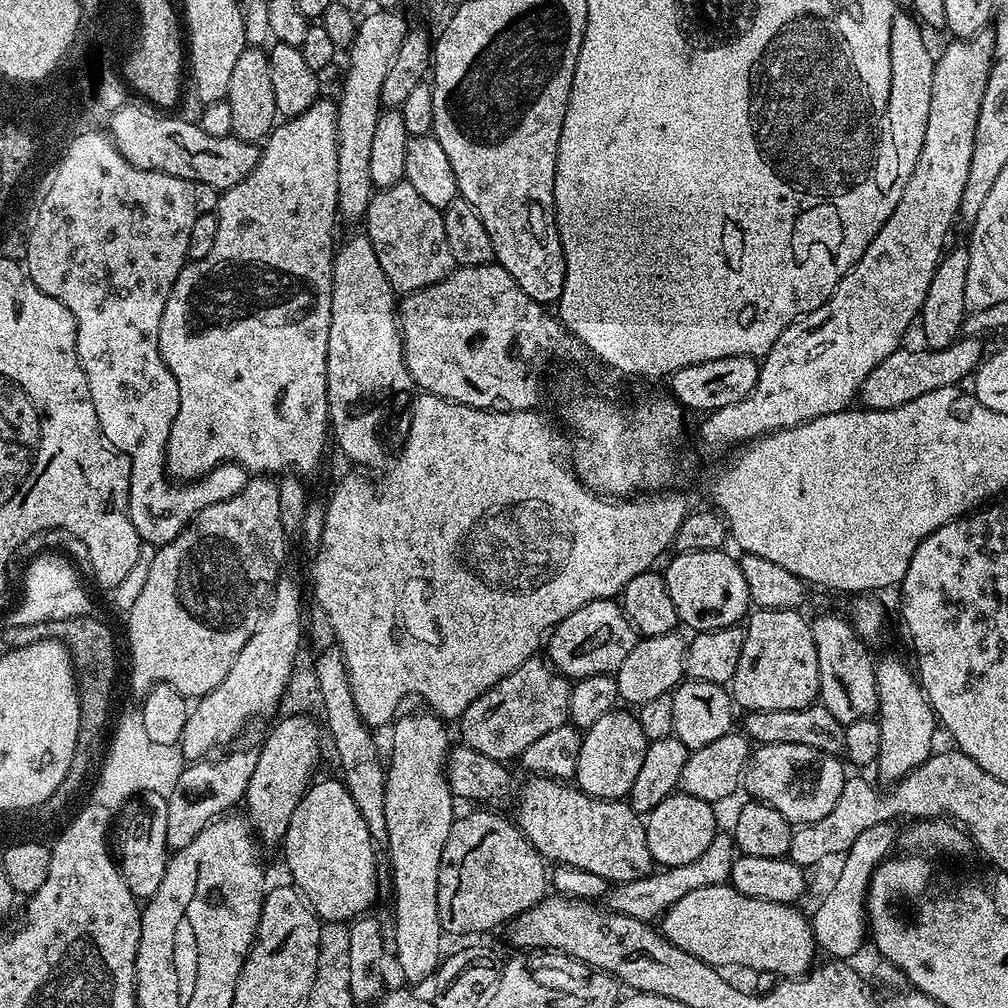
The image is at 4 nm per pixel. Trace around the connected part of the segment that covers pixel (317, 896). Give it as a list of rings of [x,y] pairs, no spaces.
[[[339,779],[320,780],[309,787],[290,818],[290,826],[282,841],[284,860],[288,863],[291,883],[299,888],[300,895],[312,905],[313,912],[321,921],[344,920],[351,922],[367,913],[376,900],[376,851],[366,819],[359,813],[358,806],[348,793],[347,786]]]

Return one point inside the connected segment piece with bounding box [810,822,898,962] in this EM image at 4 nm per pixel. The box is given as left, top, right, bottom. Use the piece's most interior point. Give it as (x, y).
(839, 924)

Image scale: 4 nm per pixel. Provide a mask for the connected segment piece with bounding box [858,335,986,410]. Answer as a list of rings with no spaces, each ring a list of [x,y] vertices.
[[[979,336],[957,338],[950,346],[937,350],[923,350],[901,346],[894,354],[882,358],[866,380],[862,382],[858,400],[865,409],[894,410],[906,402],[914,402],[914,398],[922,398],[922,394],[930,394],[930,390],[942,390],[967,381],[975,373],[976,367],[986,356],[985,341]]]

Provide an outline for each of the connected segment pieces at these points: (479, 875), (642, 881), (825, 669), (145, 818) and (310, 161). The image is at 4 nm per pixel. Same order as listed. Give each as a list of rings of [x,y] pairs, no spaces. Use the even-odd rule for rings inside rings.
[[[472,812],[469,816],[453,819],[450,838],[442,850],[438,870],[438,918],[445,933],[468,936],[471,932],[488,932],[491,928],[507,925],[513,917],[530,910],[543,900],[550,888],[550,872],[538,849],[525,838],[511,819],[495,816],[492,812]]]
[[[717,833],[710,846],[706,848],[706,852],[694,862],[686,863],[685,866],[653,870],[637,880],[609,887],[606,893],[607,911],[621,912],[630,918],[649,922],[659,921],[664,912],[670,910],[670,906],[674,906],[674,902],[682,899],[683,895],[701,889],[702,886],[725,883],[731,877],[735,857],[735,841],[731,835],[729,833]]]
[[[820,614],[810,622],[814,650],[818,650],[819,703],[823,704],[840,724],[858,722],[858,718],[875,717],[878,706],[876,665],[874,656],[867,652],[865,641],[853,630],[843,616]]]
[[[142,792],[132,799],[125,801],[123,807],[118,812],[120,817],[120,856],[118,852],[118,867],[124,881],[128,884],[128,889],[137,901],[146,902],[156,893],[158,886],[162,886],[162,878],[166,874],[166,866],[170,859],[170,849],[166,842],[166,802],[167,796],[156,793]]]
[[[321,98],[310,106],[310,110],[306,110],[297,116],[287,117],[283,122],[277,123],[276,127],[268,133],[260,148],[260,157],[254,166],[254,170],[250,170],[250,174],[246,178],[242,178],[242,182],[238,182],[234,186],[223,189],[219,193],[216,207],[214,209],[218,218],[218,235],[214,238],[214,247],[211,248],[210,254],[206,254],[206,258],[194,260],[185,263],[184,269],[178,274],[178,278],[174,282],[174,286],[170,290],[170,298],[166,298],[166,310],[162,310],[162,322],[158,330],[158,346],[162,358],[166,362],[166,366],[170,370],[170,374],[174,374],[174,382],[178,382],[178,414],[174,418],[174,422],[168,431],[168,445],[164,451],[164,463],[166,472],[173,481],[191,482],[199,480],[201,476],[206,475],[210,470],[214,470],[220,464],[241,464],[249,474],[283,474],[293,471],[297,474],[305,474],[304,472],[312,472],[320,464],[320,459],[324,456],[324,436],[329,435],[330,421],[328,419],[328,383],[326,382],[326,358],[328,357],[328,343],[330,342],[330,314],[332,313],[332,257],[334,255],[334,243],[332,244],[332,231],[338,225],[338,138],[336,137],[336,105],[330,99]]]

